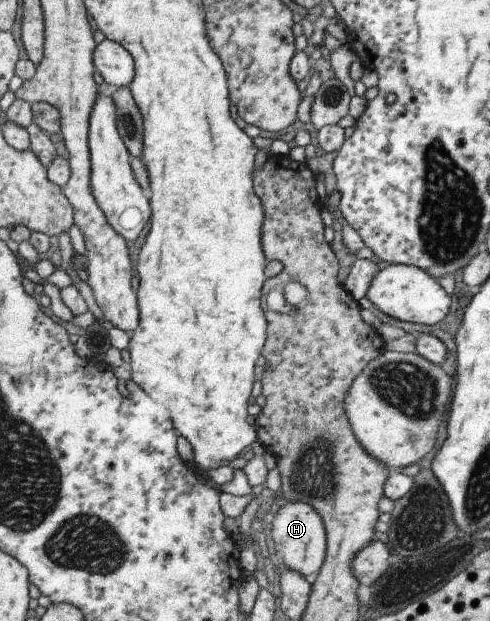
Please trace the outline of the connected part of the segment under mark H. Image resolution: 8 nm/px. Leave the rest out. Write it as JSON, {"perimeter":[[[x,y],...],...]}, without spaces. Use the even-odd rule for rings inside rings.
{"perimeter":[[[286,501],[271,522],[271,538],[276,556],[274,561],[303,577],[318,572],[325,555],[325,528],[315,508],[302,501]]]}

